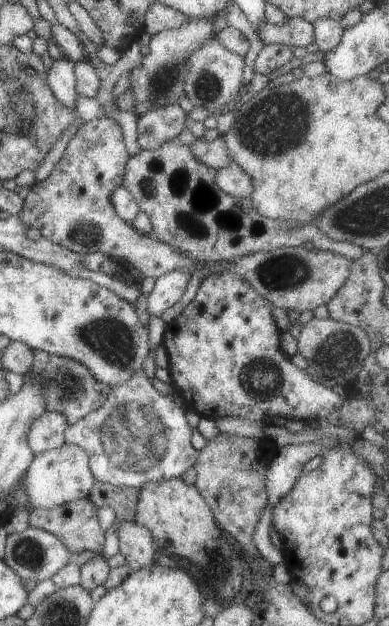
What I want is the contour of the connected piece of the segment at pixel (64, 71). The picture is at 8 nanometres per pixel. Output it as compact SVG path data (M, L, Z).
M62 57L52 63L48 70L48 86L60 105L76 111L78 91L76 91L76 77L74 62L67 57Z

